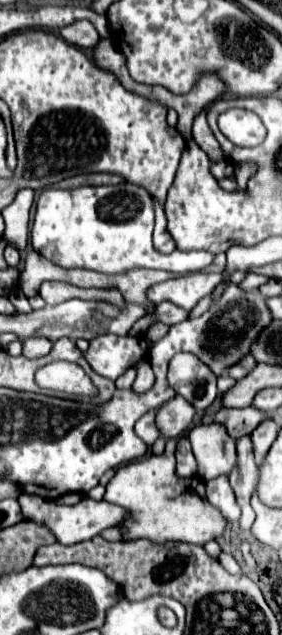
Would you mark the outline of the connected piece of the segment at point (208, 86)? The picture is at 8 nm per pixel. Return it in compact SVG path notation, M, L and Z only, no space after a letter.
M207 73L197 79L197 83L191 87L189 93L185 95L167 95L163 87L153 87L151 99L157 99L159 103L165 103L167 107L173 107L179 113L179 123L177 129L185 139L191 139L191 123L199 111L203 111L209 103L217 101L227 93L225 83L221 81L219 75Z

